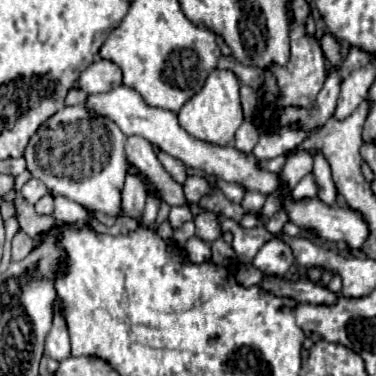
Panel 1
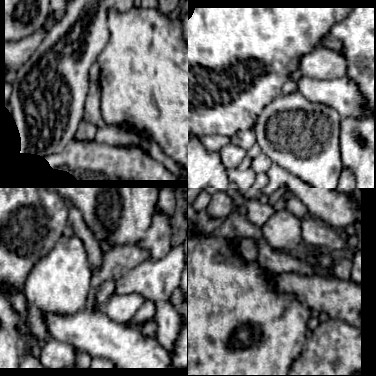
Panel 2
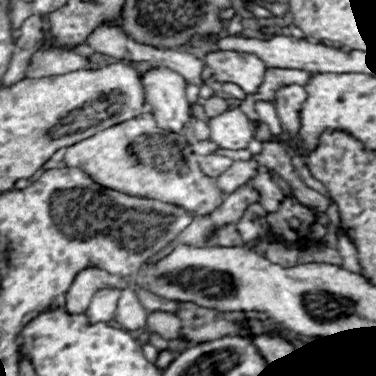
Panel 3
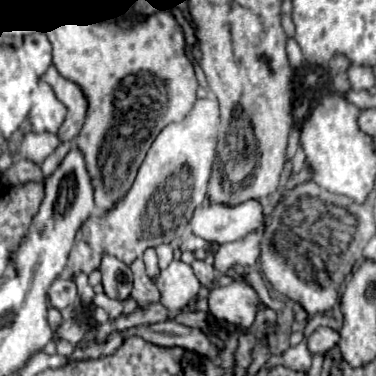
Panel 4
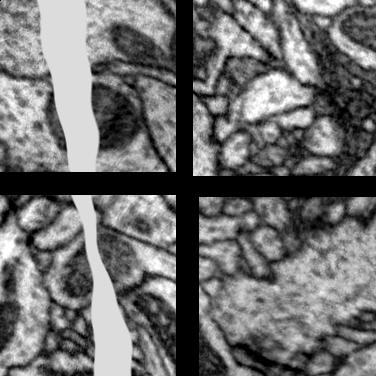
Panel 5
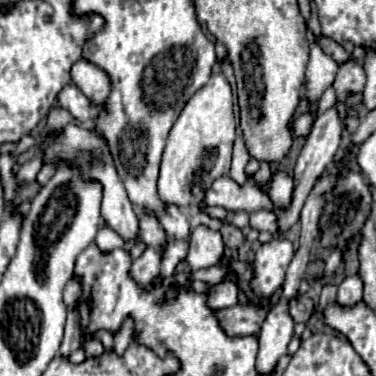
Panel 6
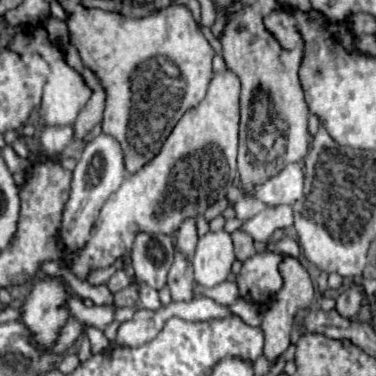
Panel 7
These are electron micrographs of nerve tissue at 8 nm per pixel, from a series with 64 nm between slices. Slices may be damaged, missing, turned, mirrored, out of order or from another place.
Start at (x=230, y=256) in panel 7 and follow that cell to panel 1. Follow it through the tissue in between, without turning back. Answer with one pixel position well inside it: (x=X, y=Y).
(x=207, y=225)

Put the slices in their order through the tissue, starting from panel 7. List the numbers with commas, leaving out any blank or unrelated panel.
7, 4, 3, 6, 5, 2, 1

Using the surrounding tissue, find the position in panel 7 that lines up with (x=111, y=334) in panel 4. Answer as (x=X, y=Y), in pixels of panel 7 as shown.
(x=149, y=319)

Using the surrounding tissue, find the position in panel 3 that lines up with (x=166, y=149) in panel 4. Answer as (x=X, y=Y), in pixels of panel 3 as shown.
(x=120, y=177)

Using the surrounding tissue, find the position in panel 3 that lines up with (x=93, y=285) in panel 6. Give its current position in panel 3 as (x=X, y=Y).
(x=282, y=237)

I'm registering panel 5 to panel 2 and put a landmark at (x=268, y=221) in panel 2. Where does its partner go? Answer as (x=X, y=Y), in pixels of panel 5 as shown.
(x=311, y=145)

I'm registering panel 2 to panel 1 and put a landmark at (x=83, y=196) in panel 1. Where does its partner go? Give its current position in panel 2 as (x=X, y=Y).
(x=301, y=174)

